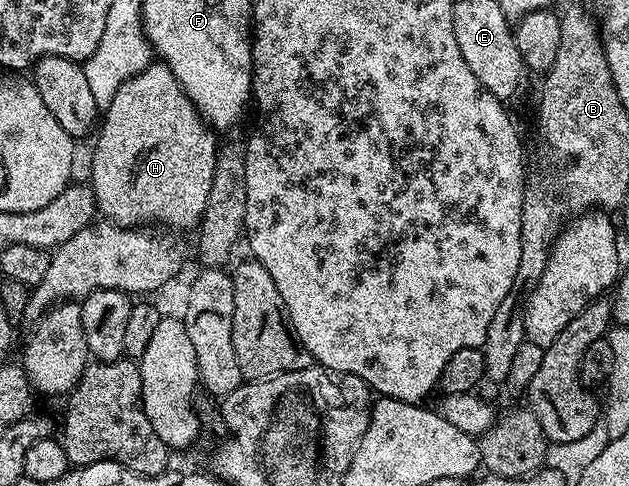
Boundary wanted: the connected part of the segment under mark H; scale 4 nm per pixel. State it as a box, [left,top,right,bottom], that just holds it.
[89,60,219,230]

